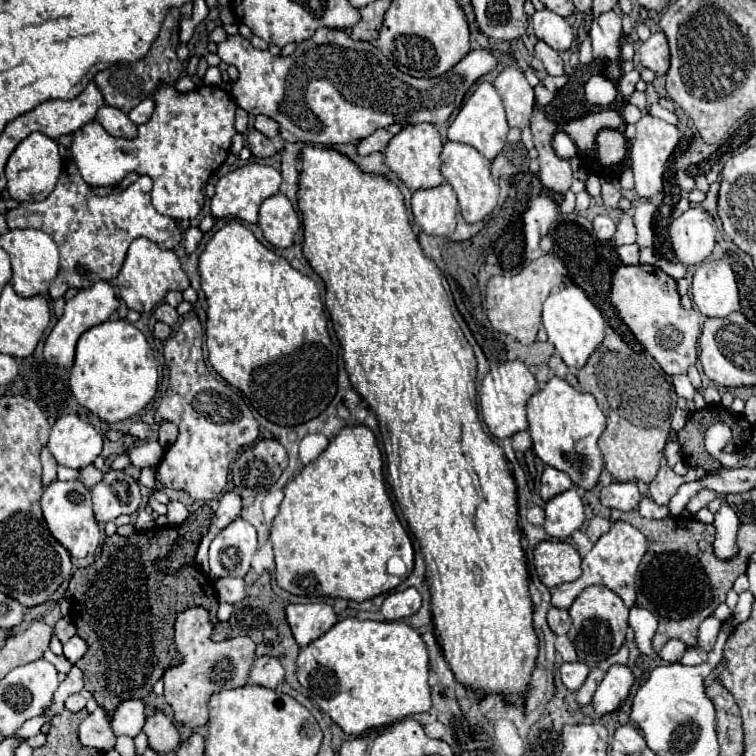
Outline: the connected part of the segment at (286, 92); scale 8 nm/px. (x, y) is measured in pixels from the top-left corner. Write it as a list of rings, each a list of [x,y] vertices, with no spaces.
[[[321,27],[311,39],[297,45],[289,57],[271,55],[269,51],[255,49],[241,35],[231,35],[217,45],[217,55],[235,67],[239,67],[239,79],[231,87],[231,97],[249,115],[265,115],[279,123],[279,135],[287,141],[303,141],[311,145],[339,145],[357,143],[369,137],[375,129],[393,123],[445,123],[449,115],[461,105],[471,85],[491,73],[497,67],[495,55],[481,47],[473,47],[465,59],[461,59],[451,71],[435,79],[415,79],[401,73],[391,61],[367,41],[353,41],[347,31]]]

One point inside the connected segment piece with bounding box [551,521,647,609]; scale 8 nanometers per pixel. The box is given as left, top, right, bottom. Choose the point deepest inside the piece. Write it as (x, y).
(613, 561)

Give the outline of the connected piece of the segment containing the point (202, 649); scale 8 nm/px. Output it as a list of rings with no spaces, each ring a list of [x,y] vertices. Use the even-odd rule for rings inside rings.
[[[191,607],[177,615],[175,621],[175,645],[183,655],[183,663],[165,671],[165,701],[171,705],[175,719],[187,727],[203,727],[209,721],[207,703],[213,693],[221,689],[243,687],[249,679],[249,669],[255,661],[255,643],[249,637],[235,637],[221,643],[211,641],[213,625],[207,611]]]

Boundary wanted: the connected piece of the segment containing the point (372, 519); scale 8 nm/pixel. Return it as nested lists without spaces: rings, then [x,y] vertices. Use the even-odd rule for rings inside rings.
[[[347,425],[339,431],[339,435],[335,439],[331,439],[329,447],[309,465],[303,467],[301,473],[297,473],[283,489],[285,493],[285,499],[279,507],[279,515],[273,519],[273,525],[271,525],[271,545],[273,545],[273,551],[275,551],[275,579],[277,579],[277,585],[285,591],[289,591],[291,595],[301,595],[301,597],[341,597],[341,599],[347,599],[347,601],[367,601],[375,595],[381,595],[381,593],[387,593],[391,589],[395,589],[411,571],[413,571],[413,543],[407,535],[407,531],[403,529],[403,525],[399,523],[397,515],[395,515],[395,509],[393,509],[393,503],[387,495],[387,489],[385,489],[385,481],[383,481],[383,459],[381,459],[381,451],[379,451],[379,445],[377,445],[377,439],[373,435],[373,431],[365,425]],[[391,555],[399,555],[405,565],[407,565],[407,573],[405,577],[393,577],[387,573],[385,569],[385,563]]]

